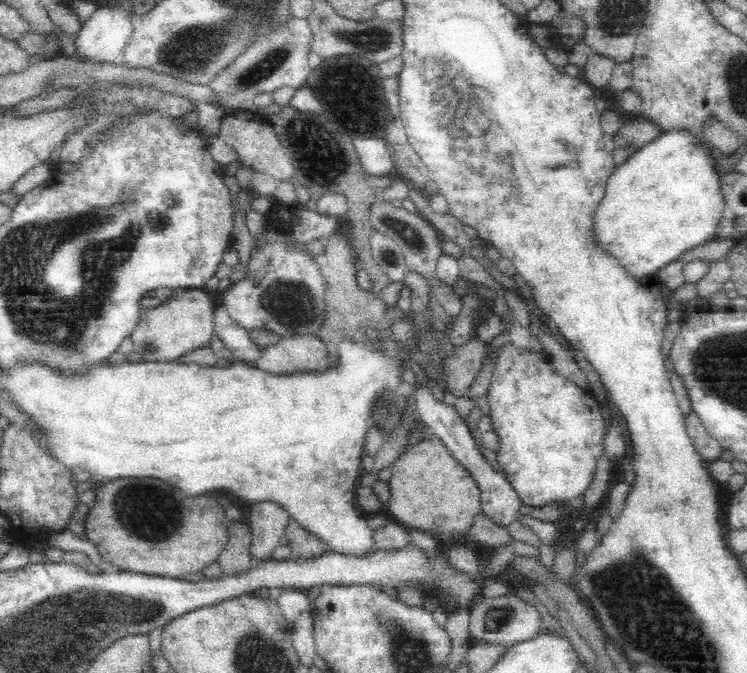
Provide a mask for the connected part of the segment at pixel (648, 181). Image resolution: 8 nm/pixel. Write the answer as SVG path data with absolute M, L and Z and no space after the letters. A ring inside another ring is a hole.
M676 131L671 134L662 134L658 139L654 140L646 146L639 148L634 154L624 159L624 162L611 170L608 175L605 190L602 198L594 205L591 210L591 217L589 218L589 225L587 226L587 234L590 234L593 248L608 256L607 260L613 260L628 279L642 280L655 278L657 273L664 269L668 263L678 261L678 256L682 252L698 246L706 241L713 240L715 237L715 226L717 220L725 215L723 210L723 200L718 188L718 172L711 167L709 156L707 155L707 146L696 146L692 143L690 135L682 133L682 131Z

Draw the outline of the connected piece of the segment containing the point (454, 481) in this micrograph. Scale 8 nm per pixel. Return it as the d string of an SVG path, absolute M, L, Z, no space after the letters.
M433 431L426 434L424 440L406 449L391 467L392 477L389 480L391 498L387 504L390 512L409 528L432 532L469 531L474 516L481 510L481 489L473 475L448 450L444 441Z

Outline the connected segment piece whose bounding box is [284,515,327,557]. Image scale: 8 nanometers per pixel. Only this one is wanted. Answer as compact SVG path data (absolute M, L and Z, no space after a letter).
M288 515L284 528L286 545L291 549L291 556L311 557L327 551L325 542L305 530L292 516Z

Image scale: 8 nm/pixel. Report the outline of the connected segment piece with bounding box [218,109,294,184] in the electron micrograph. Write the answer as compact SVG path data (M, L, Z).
M253 109L226 114L221 120L218 137L236 149L237 159L242 165L250 166L253 170L269 175L270 180L274 180L276 184L294 177L293 160L280 142L274 126L270 123L269 118L260 116Z

